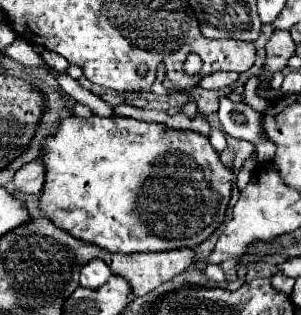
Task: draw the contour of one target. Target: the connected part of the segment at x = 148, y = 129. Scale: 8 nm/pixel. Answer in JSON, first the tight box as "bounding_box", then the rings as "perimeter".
{"bounding_box":[40,115,232,253],"perimeter":[[[70,115],[60,119],[54,135],[44,137],[40,161],[44,165],[42,213],[72,237],[112,253],[192,249],[220,227],[230,201],[232,169],[222,165],[208,137],[162,123],[146,123],[130,117],[92,115],[80,119]]]}

